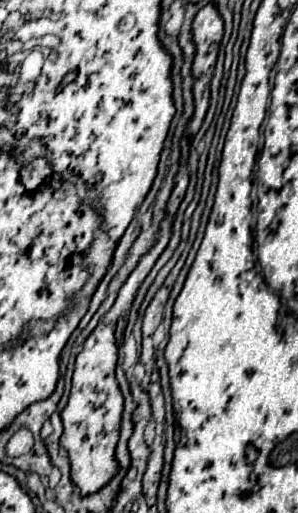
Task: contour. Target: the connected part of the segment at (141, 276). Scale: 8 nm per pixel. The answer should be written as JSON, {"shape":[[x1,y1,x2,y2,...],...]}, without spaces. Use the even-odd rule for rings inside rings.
{"shape":[[189,152,183,154,181,166,175,178,175,188,167,206,165,220,161,222,159,238,155,246,141,258,137,268,129,274,125,284,119,290,119,296,111,309,103,316,101,324,91,332,91,336,85,340,83,350,77,356,75,362,75,372,73,372,73,388,71,396,67,402,67,408,61,412,61,420,65,426,65,432,61,436,61,446,69,454,69,464,71,464,71,480,73,484,81,490,81,496,89,496,99,492,103,486,111,482,111,478,119,472,119,462,115,458,115,448,119,440,119,430,121,430,121,416,123,416,123,394,119,390,119,384,115,380,115,366,117,366,117,338,115,338,115,328,119,318,130,310,135,294,161,256,161,252,167,248,167,242,171,238,171,226,175,220,175,212,185,196,185,190,189,186]]}

